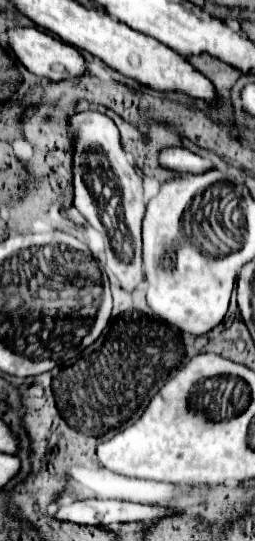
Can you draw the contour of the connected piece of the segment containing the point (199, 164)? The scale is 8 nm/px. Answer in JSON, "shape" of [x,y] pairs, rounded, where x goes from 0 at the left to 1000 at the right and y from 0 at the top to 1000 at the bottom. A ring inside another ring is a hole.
{"shape":[[[659,274],[627,285],[627,303],[643,311],[667,314],[698,314],[698,318],[761,318],[761,322],[792,322],[792,318],[824,318],[839,311],[839,303],[761,281],[745,281],[737,274]]]}

